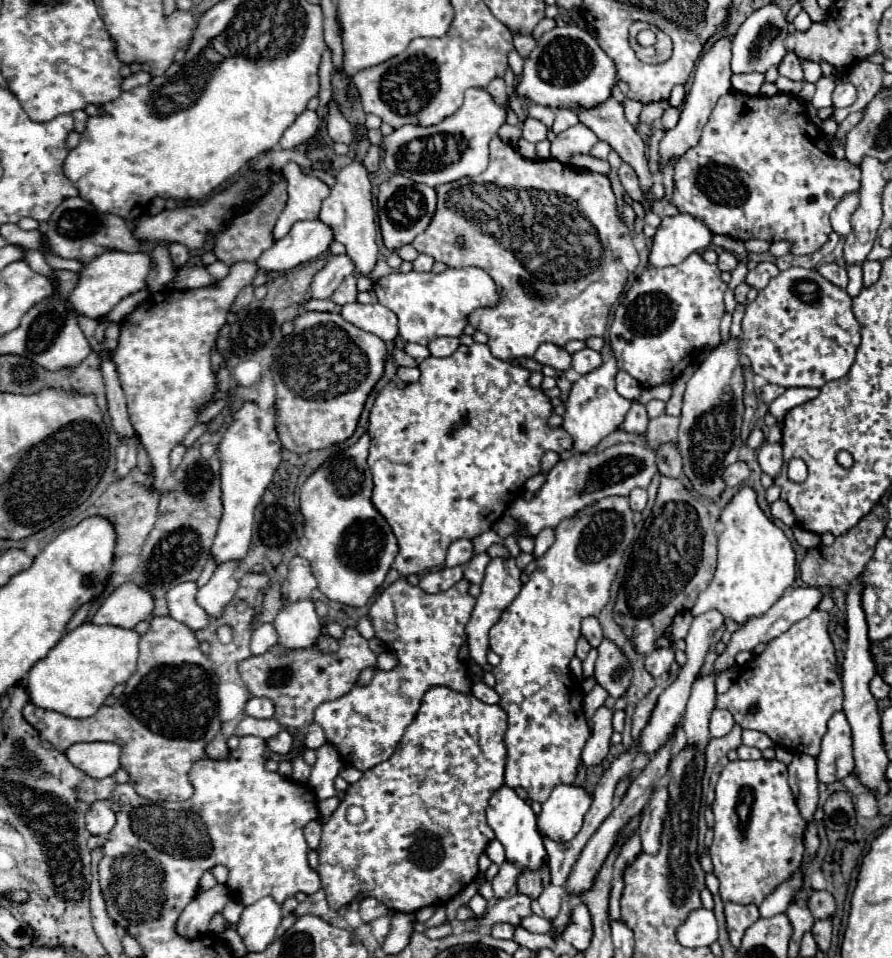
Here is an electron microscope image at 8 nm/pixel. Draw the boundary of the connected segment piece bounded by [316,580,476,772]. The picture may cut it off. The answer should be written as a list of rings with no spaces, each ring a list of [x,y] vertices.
[[[404,580],[390,584],[370,606],[368,618],[376,638],[394,652],[398,664],[390,672],[376,670],[366,686],[354,686],[348,694],[324,702],[316,708],[316,722],[324,728],[328,742],[340,752],[342,762],[360,772],[388,760],[406,726],[414,720],[420,700],[434,686],[448,686],[456,692],[470,692],[472,682],[466,666],[458,660],[458,650],[466,642],[464,626],[472,614],[474,598],[468,594],[468,582],[460,580],[440,594],[426,594]]]

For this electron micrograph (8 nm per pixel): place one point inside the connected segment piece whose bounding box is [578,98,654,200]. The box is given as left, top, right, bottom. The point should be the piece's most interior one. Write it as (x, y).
(607, 120)

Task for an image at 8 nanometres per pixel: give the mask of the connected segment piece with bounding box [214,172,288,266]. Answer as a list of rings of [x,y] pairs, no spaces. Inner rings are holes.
[[[272,172],[272,188],[268,190],[268,194],[256,204],[256,208],[252,208],[246,214],[240,214],[232,220],[232,224],[228,226],[228,230],[216,234],[216,246],[214,246],[214,254],[218,256],[218,260],[222,260],[224,264],[232,266],[236,262],[256,262],[256,258],[268,250],[274,242],[272,238],[272,228],[280,216],[280,212],[284,210],[288,200],[286,194],[286,180],[282,178],[280,172]]]

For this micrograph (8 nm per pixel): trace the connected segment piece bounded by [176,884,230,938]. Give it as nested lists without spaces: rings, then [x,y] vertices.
[[[216,884],[212,890],[200,892],[180,914],[178,918],[178,932],[184,938],[196,938],[208,932],[208,924],[214,914],[222,912],[222,908],[228,904],[230,894],[226,886]]]

